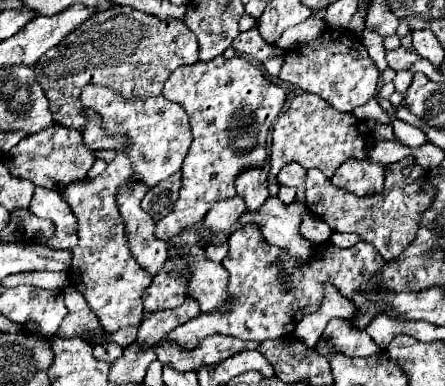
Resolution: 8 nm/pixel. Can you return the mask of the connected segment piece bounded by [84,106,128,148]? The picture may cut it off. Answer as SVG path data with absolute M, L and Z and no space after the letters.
M84 106L84 112L88 114L90 122L88 126L84 128L84 144L88 148L128 148L128 136L108 136L104 132L104 126L102 126L102 120L100 120L100 114L96 110L90 110Z

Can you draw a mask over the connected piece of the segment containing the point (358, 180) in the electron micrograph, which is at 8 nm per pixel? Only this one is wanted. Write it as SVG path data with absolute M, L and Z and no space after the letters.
M348 160L344 162L334 178L332 184L344 188L356 196L368 196L382 192L384 188L384 166L366 160Z

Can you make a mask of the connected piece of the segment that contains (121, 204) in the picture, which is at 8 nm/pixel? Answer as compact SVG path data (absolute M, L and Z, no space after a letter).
M132 180L132 184L124 184L118 192L118 208L126 226L126 240L130 252L136 262L154 278L156 272L164 266L168 244L164 240L156 240L154 236L154 220L140 208L142 196L146 196L150 188L140 184L140 180Z

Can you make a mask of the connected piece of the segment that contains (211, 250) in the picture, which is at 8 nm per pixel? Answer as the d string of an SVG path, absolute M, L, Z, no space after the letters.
M220 244L220 246L206 246L204 248L206 250L206 256L210 258L210 260L214 260L214 262L222 262L224 260L224 256L228 254L228 246L226 244Z

